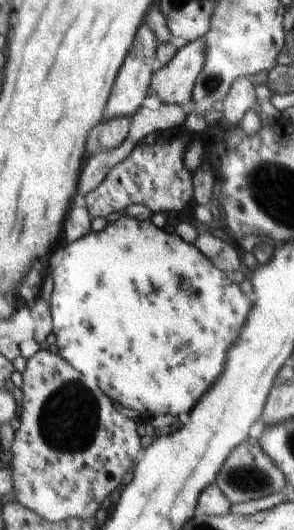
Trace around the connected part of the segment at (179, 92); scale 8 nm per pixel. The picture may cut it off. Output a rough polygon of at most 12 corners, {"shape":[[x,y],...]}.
{"shape":[[204,39],[181,43],[150,89],[190,114],[192,87],[206,61]]}

